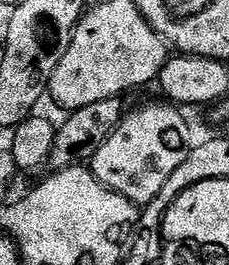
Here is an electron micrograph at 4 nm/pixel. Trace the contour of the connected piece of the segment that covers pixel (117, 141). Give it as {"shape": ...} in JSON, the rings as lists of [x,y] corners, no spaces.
{"shape":[[[160,103],[145,104],[134,112],[132,109],[121,119],[121,124],[107,138],[107,142],[99,146],[91,161],[91,171],[101,184],[138,206],[153,201],[155,194],[163,190],[167,178],[171,178],[171,174],[187,162],[189,153],[195,147],[193,132],[188,122],[177,113],[180,111],[168,103]]]}

